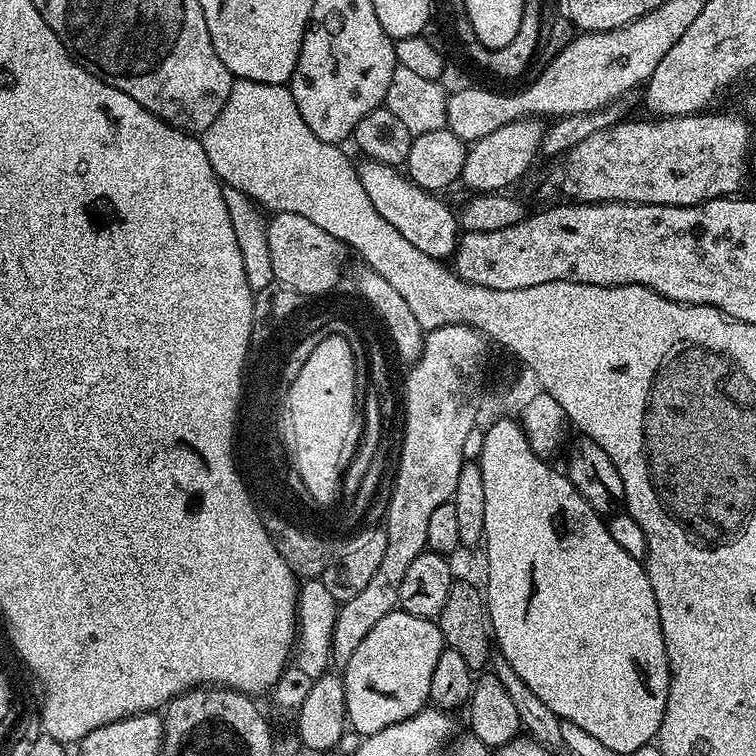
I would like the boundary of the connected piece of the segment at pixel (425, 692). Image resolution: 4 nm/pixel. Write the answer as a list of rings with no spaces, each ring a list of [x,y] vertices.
[[[403,610],[381,618],[342,668],[346,720],[351,731],[353,728],[360,738],[378,734],[378,730],[386,730],[386,726],[394,726],[422,711],[429,703],[434,665],[445,647],[442,630],[435,619]]]

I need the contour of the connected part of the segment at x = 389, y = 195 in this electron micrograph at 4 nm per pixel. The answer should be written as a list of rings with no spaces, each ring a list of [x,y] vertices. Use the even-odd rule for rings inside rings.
[[[367,158],[358,164],[360,181],[366,190],[366,198],[374,202],[374,210],[410,242],[410,246],[422,250],[422,254],[430,254],[430,258],[441,262],[447,261],[455,253],[456,245],[462,235],[462,229],[457,213],[437,193],[419,188],[414,181],[409,180],[400,168],[391,168],[382,162]]]

